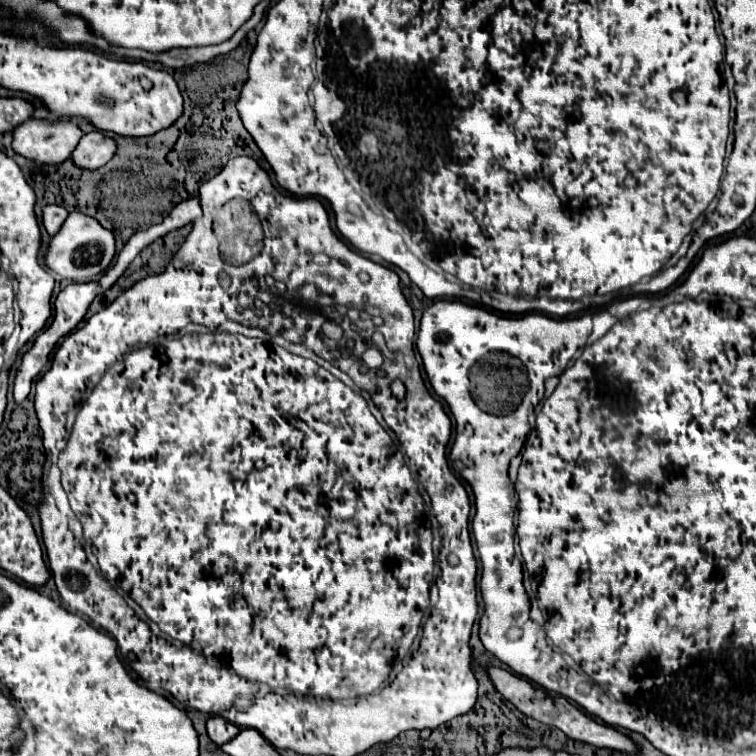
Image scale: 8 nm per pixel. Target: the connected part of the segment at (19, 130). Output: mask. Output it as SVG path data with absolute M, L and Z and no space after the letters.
M29 119L13 129L13 151L25 159L45 165L59 165L69 159L71 149L81 139L75 121L35 121Z

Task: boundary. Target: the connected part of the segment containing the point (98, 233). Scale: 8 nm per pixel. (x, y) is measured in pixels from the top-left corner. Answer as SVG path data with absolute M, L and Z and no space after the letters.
M73 211L65 219L59 233L51 237L49 249L45 253L45 267L55 271L57 275L69 279L69 281L81 283L81 281L91 281L91 277L101 275L109 267L113 255L115 255L113 233L103 229L93 217Z

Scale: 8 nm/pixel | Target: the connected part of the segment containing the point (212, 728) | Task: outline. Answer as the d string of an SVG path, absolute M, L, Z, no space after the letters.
M209 717L207 719L207 735L211 737L211 741L215 741L217 745L223 745L227 741L231 741L241 729L237 725L233 725L231 721L223 719L223 717Z

